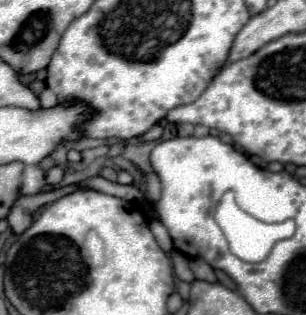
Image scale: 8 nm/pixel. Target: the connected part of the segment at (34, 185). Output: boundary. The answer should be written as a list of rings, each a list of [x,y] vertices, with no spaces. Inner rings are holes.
[[[28,165],[22,173],[22,195],[36,195],[42,189],[44,171],[36,165]]]

